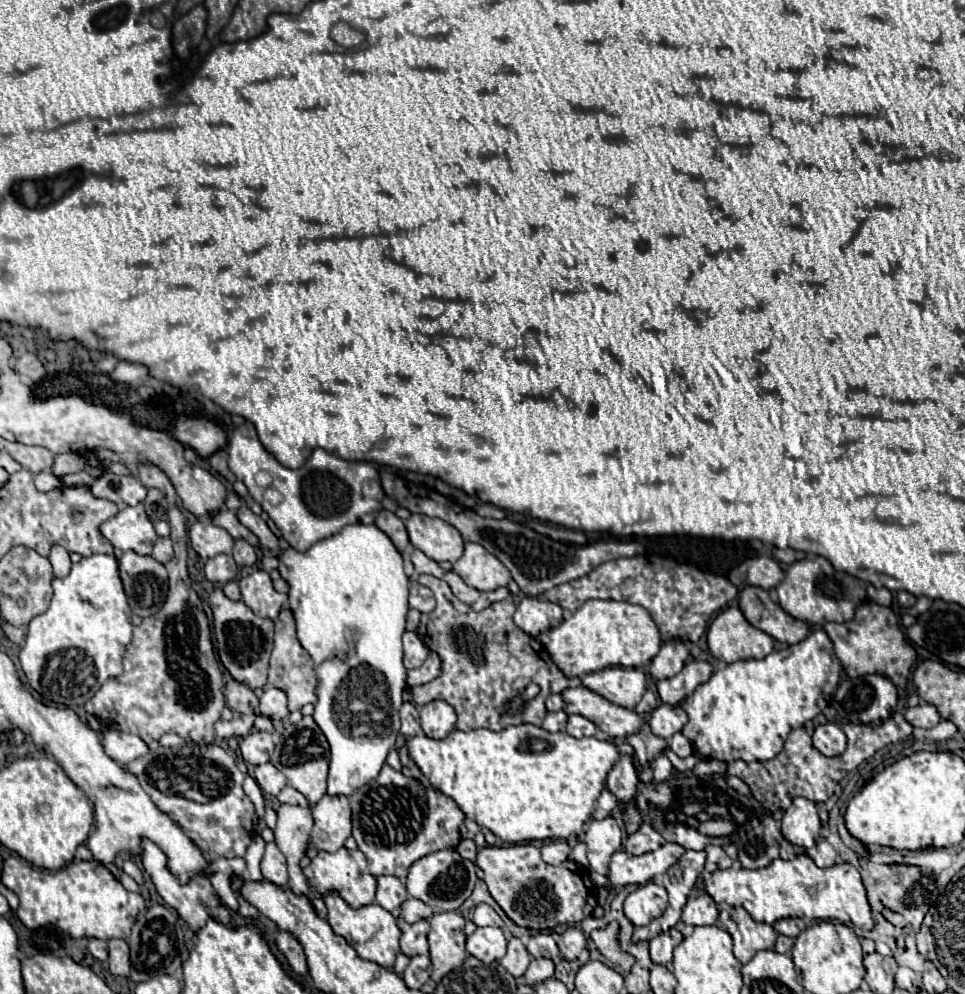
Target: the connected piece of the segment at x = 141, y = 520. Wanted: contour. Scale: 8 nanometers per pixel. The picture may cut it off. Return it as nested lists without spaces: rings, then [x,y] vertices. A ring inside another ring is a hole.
[[[144,505],[120,509],[112,519],[100,525],[100,533],[120,551],[132,549],[138,555],[150,555],[156,541],[156,531],[148,519]]]

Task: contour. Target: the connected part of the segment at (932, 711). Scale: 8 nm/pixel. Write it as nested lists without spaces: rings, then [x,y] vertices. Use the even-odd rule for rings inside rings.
[[[920,701],[920,705],[916,705],[916,707],[908,707],[906,713],[904,713],[904,717],[906,717],[906,721],[910,725],[924,727],[924,729],[934,727],[940,721],[940,715],[938,715],[936,707],[930,705],[930,703],[926,703],[926,701]]]

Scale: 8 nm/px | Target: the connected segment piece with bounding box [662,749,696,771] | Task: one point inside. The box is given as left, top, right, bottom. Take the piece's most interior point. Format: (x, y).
(681, 764)

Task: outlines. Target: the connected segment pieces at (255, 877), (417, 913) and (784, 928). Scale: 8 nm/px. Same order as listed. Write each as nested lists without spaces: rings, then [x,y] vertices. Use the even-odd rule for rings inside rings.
[[[254,837],[250,847],[248,847],[248,853],[244,857],[246,861],[246,867],[248,867],[248,875],[254,883],[262,883],[264,877],[260,873],[260,861],[262,861],[262,855],[264,855],[264,839],[262,837]]]
[[[408,897],[408,899],[402,903],[400,919],[406,921],[406,923],[416,923],[416,921],[420,921],[420,919],[428,919],[430,913],[432,913],[432,909],[430,909],[426,903]]]
[[[782,919],[782,921],[776,921],[772,927],[774,927],[776,933],[794,939],[806,929],[806,923],[802,919]]]

